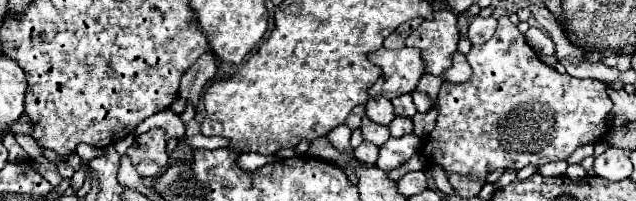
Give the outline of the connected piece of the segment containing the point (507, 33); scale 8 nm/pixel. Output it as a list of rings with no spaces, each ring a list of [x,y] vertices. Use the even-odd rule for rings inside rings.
[[[507,16],[499,18],[497,32],[489,42],[471,46],[467,60],[473,68],[471,80],[465,84],[443,82],[437,104],[437,124],[425,138],[425,150],[421,150],[425,160],[441,164],[447,174],[455,172],[485,180],[485,176],[497,168],[521,170],[529,164],[541,166],[547,162],[567,160],[579,146],[595,144],[609,132],[605,118],[613,104],[603,82],[579,80],[569,74],[559,74],[555,68],[543,64]]]

